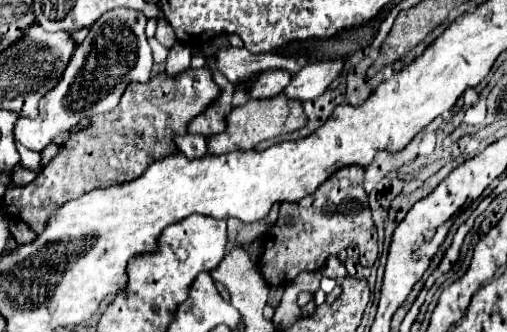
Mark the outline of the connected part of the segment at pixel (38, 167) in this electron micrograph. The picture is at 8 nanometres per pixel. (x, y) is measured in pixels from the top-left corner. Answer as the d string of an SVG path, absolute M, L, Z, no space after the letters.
M16 143L18 145L18 153L20 153L20 157L22 157L22 165L28 169L28 171L34 171L36 175L42 171L42 157L40 157L40 153L38 151L30 151L30 149L26 149L26 147L22 147L20 143Z

